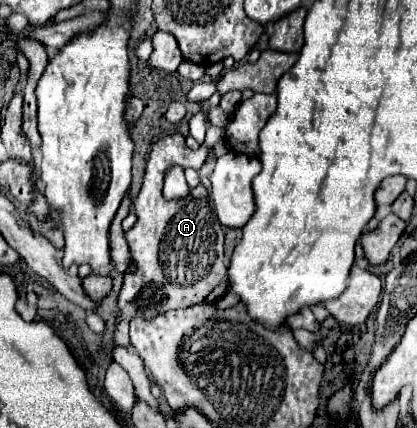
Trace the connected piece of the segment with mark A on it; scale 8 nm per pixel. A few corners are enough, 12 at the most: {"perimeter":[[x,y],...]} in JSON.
{"perimeter":[[175,132],[157,140],[127,232],[115,344],[129,320],[213,302],[227,290],[223,228],[203,184],[165,200],[171,166],[199,170]]}

